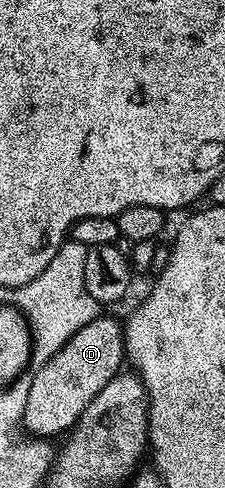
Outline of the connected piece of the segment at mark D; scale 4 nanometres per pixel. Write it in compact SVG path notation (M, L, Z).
M101 317L90 321L90 325L82 325L54 357L35 368L36 375L30 378L30 393L26 393L23 430L33 437L63 436L71 431L86 405L120 374L125 359L124 328L119 318Z

